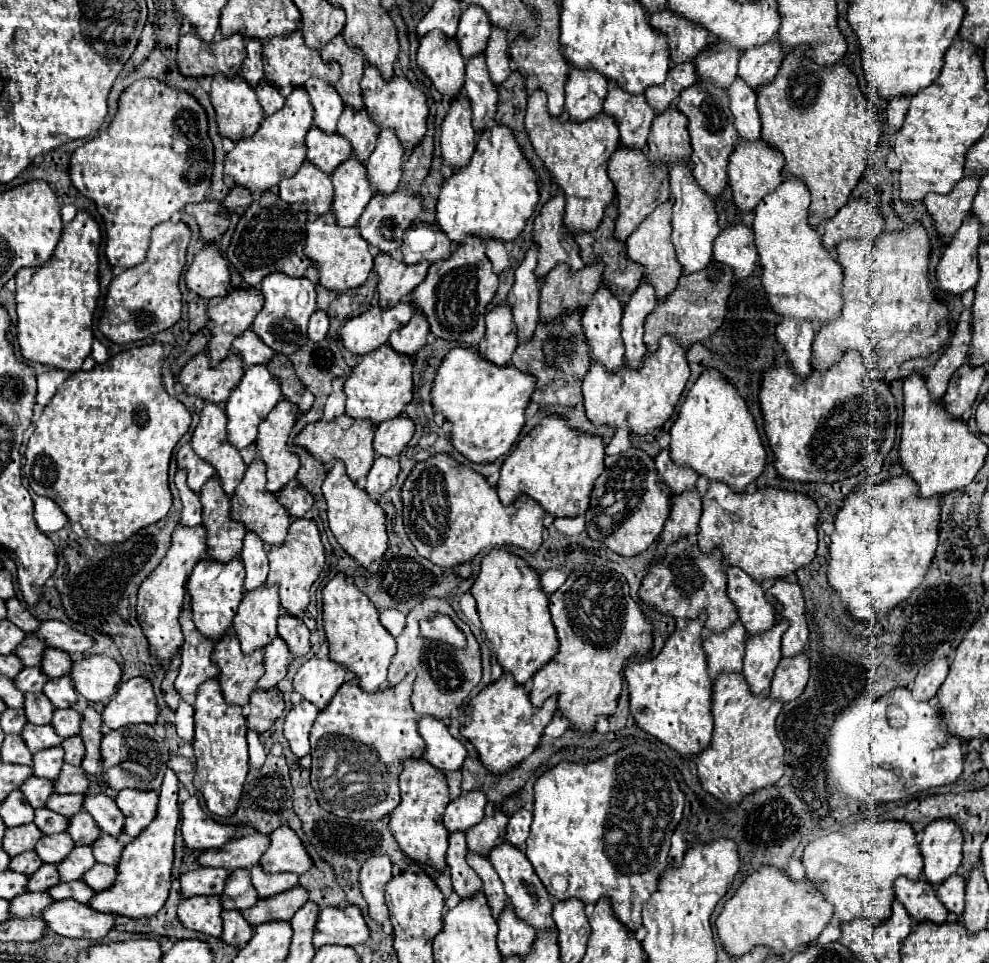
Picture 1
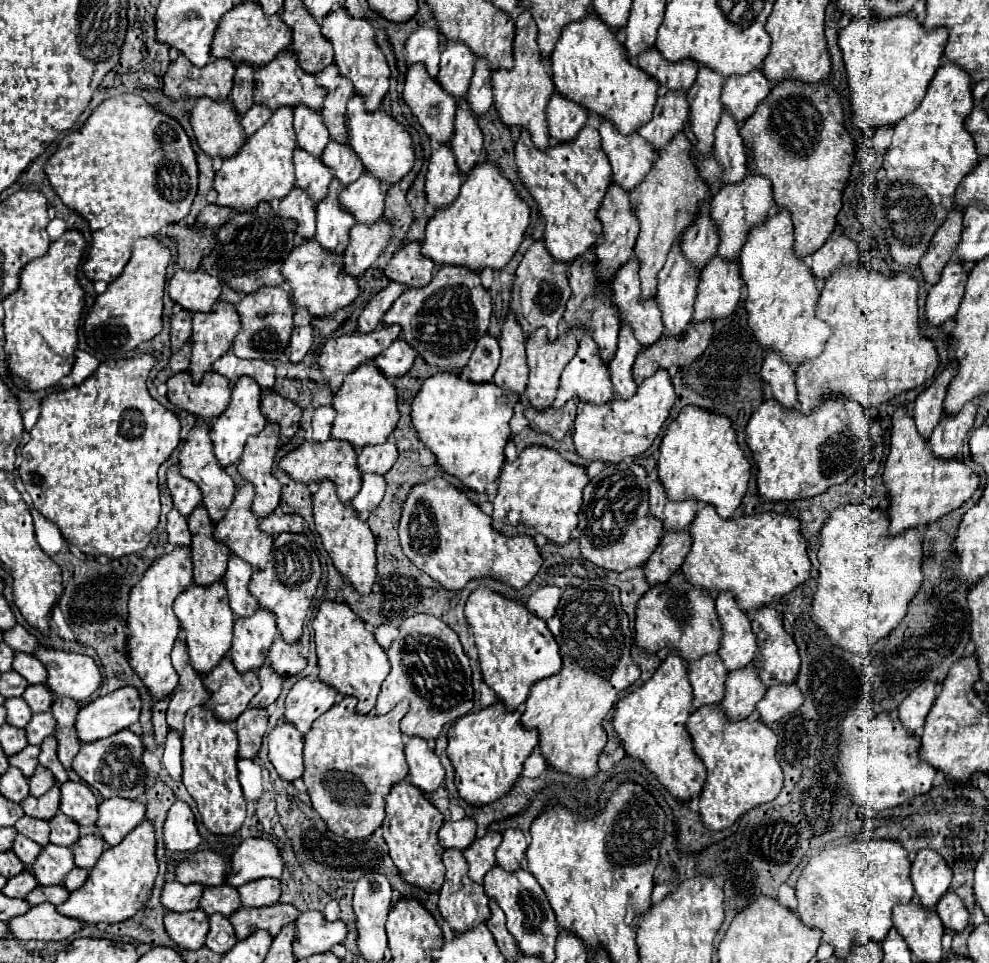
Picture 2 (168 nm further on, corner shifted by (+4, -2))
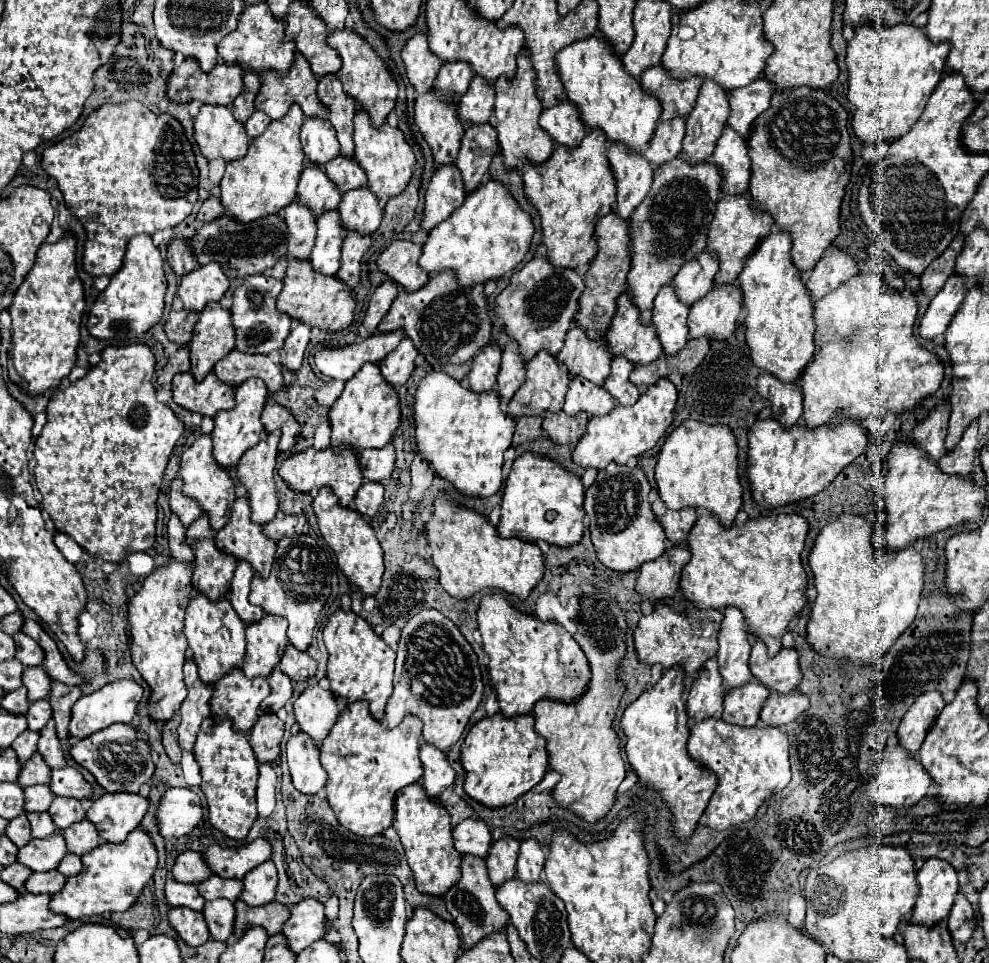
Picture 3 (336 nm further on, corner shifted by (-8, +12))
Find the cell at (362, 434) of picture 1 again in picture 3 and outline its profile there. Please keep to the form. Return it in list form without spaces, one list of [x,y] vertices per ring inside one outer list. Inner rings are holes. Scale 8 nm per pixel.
[[[305,450],[299,454],[289,456],[287,460],[283,460],[283,464],[279,466],[279,476],[285,480],[285,484],[293,490],[293,492],[311,492],[313,488],[331,488],[333,494],[339,498],[339,506],[349,506],[355,498],[355,492],[361,488],[363,478],[361,478],[361,466],[357,462],[357,454],[353,454],[353,450]]]

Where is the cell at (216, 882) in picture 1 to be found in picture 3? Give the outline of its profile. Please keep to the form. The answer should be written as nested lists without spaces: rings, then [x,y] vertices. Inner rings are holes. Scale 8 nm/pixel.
[[[167,878],[165,882],[165,900],[171,908],[191,908],[191,910],[203,910],[205,900],[197,894],[195,884],[183,884],[173,882],[173,878]]]

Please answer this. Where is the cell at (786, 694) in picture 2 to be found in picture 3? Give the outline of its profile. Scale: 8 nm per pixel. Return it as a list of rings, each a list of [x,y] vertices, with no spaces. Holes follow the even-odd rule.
[[[797,690],[789,694],[771,694],[763,706],[761,722],[767,726],[785,726],[797,720],[809,708],[809,698]]]

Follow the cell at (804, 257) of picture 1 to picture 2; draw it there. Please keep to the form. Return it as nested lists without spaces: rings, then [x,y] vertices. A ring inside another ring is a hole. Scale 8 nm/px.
[[[777,210],[763,224],[749,230],[747,242],[739,254],[741,278],[747,286],[745,308],[749,312],[749,326],[755,330],[757,340],[781,352],[787,362],[801,364],[821,352],[831,336],[827,322],[817,318],[819,304],[819,282],[807,268],[805,260],[793,250],[793,222],[789,210]]]

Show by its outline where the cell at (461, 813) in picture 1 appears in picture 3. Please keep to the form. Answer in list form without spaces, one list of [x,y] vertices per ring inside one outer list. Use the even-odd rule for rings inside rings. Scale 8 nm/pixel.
[[[465,820],[459,826],[453,828],[453,840],[455,840],[455,850],[461,856],[479,856],[487,858],[489,846],[491,846],[491,834],[489,828],[483,820]]]

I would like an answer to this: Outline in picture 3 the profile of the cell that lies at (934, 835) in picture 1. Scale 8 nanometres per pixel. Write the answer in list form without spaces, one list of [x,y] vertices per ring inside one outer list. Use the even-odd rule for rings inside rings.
[[[925,860],[921,870],[917,872],[917,886],[919,894],[909,922],[927,928],[937,926],[949,916],[955,896],[959,892],[957,872],[945,860]]]

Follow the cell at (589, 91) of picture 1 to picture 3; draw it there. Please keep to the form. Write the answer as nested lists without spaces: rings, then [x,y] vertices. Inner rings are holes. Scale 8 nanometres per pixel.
[[[561,102],[561,106],[555,106],[553,110],[543,110],[539,126],[553,138],[553,142],[567,148],[577,148],[587,134],[585,126],[581,126],[581,118],[577,118],[577,110],[573,110],[569,102]]]

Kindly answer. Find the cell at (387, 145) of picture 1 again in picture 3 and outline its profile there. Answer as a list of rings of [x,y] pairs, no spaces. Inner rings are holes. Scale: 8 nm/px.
[[[365,186],[361,190],[351,190],[345,194],[337,206],[337,212],[345,230],[353,230],[363,236],[375,232],[383,218],[381,204],[373,198],[373,194],[369,194],[369,190],[365,190]]]

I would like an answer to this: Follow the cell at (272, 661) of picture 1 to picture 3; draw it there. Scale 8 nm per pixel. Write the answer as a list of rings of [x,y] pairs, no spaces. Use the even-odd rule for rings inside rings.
[[[277,668],[269,676],[269,686],[271,686],[271,694],[261,704],[261,710],[263,712],[279,712],[287,704],[287,700],[291,698],[291,694],[293,694],[291,680],[285,674],[281,674],[281,670]]]

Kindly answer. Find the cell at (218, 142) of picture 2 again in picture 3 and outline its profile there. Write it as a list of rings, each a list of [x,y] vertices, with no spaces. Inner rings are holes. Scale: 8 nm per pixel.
[[[201,106],[193,122],[195,142],[209,162],[213,158],[231,162],[247,154],[249,138],[243,124],[233,118],[229,106]]]

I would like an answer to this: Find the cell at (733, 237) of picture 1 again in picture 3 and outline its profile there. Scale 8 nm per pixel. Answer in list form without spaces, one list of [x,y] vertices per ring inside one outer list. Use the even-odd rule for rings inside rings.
[[[737,284],[713,286],[713,290],[689,310],[689,338],[727,340],[741,312],[741,292]]]

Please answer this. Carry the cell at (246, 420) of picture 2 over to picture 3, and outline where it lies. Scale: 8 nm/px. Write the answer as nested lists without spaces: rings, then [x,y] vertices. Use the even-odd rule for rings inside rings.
[[[251,378],[249,382],[243,382],[235,390],[235,406],[231,410],[221,410],[221,414],[215,416],[215,428],[213,428],[213,458],[221,468],[231,468],[239,462],[239,458],[259,442],[263,424],[261,424],[261,412],[267,402],[265,386],[257,382],[257,378]]]

